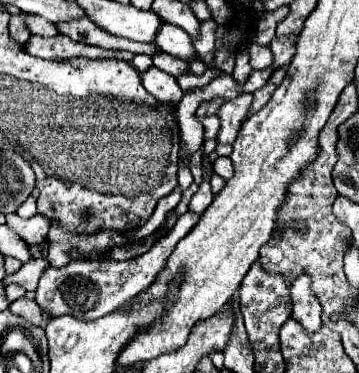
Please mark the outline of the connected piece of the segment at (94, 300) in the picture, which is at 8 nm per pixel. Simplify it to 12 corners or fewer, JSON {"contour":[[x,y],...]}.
{"contour":[[182,214],[146,254],[46,268],[36,302],[96,320],[156,280],[200,216]]}

